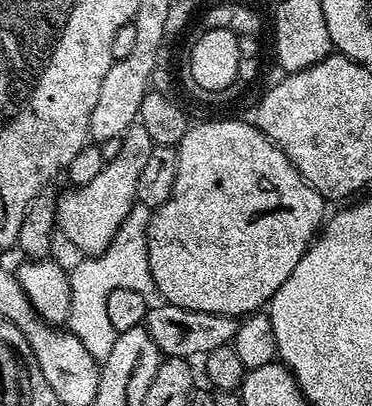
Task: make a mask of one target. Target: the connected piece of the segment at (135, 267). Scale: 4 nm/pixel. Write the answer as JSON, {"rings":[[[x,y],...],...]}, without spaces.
{"rings":[[[136,208],[127,220],[120,225],[120,231],[114,240],[100,254],[84,256],[76,267],[71,267],[68,283],[70,284],[70,312],[66,323],[67,329],[82,342],[90,356],[103,360],[110,356],[114,348],[117,333],[114,324],[106,316],[106,296],[114,288],[134,288],[147,295],[155,291],[156,285],[150,276],[150,256],[148,255],[148,220],[147,209]]]}

